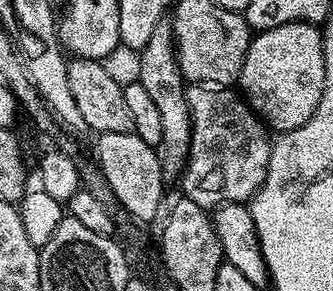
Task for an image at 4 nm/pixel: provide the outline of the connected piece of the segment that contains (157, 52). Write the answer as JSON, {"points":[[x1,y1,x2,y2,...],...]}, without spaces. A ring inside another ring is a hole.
{"points":[[161,20,146,40,144,49,139,51,140,74,138,80,146,93,154,99,158,107,158,113,162,115,162,140,158,147,160,155,160,167,165,175,176,176,183,171,184,163,188,160,190,148,190,136,192,135,192,113,188,110,188,96,186,93,186,81,183,72,176,60,176,41,172,35,172,23]]}

